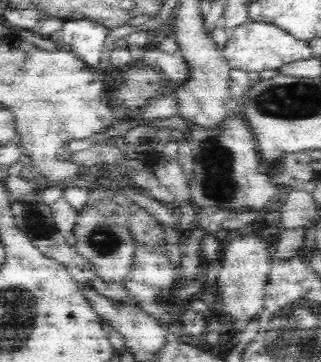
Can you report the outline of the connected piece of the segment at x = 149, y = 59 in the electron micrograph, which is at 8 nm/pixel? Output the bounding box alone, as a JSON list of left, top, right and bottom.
[139,46,189,87]

